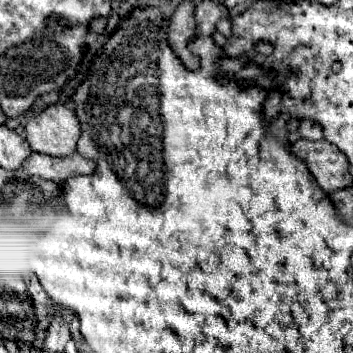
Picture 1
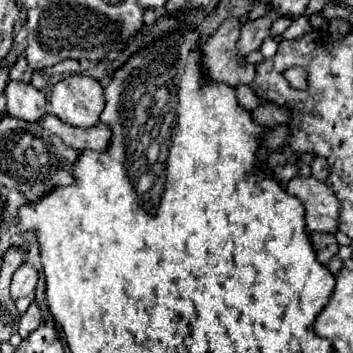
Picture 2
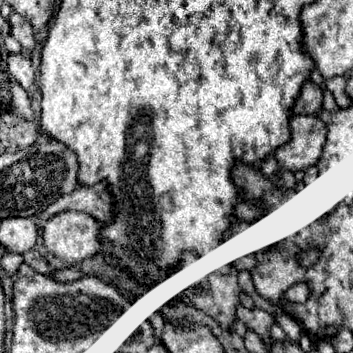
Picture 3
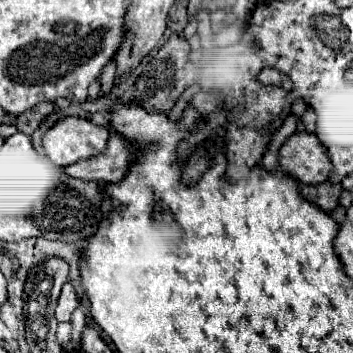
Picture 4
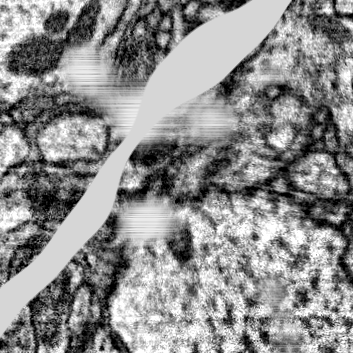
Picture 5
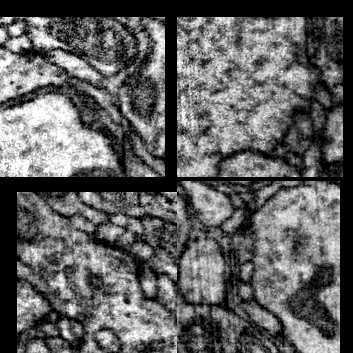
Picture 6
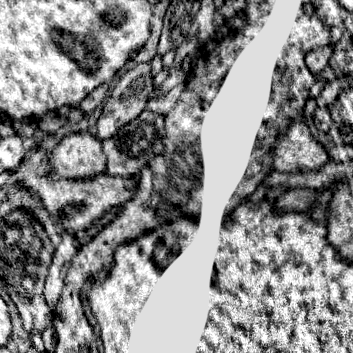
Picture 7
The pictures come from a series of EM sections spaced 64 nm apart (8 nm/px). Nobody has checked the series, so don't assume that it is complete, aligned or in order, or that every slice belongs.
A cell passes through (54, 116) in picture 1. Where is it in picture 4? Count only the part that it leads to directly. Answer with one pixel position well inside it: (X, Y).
(72, 140)

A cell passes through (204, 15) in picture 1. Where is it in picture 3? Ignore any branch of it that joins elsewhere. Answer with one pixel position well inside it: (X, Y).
(259, 319)

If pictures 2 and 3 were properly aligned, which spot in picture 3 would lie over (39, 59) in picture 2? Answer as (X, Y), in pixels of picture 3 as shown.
(29, 283)

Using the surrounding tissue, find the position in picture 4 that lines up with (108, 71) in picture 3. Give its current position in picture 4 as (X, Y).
(148, 284)

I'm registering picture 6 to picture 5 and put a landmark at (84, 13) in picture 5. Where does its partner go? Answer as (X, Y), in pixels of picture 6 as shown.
(325, 309)

